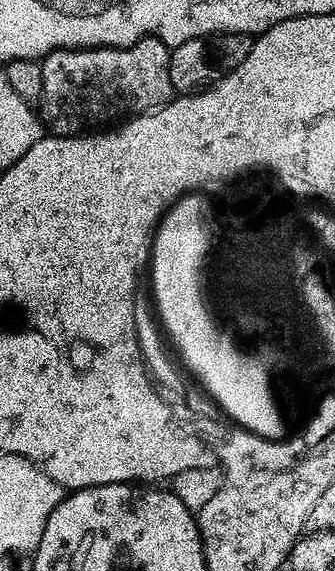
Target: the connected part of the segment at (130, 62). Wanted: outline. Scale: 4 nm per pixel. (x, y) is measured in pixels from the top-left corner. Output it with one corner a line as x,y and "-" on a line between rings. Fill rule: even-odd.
149,36
147,38
140,39
140,41
135,42
132,46
121,46
119,48
113,48
111,46
97,46
95,48
81,48
79,50
58,49
58,50
52,51
52,53
50,54
45,54
42,59
42,84
44,85
44,97
42,99
42,107
44,106
44,114
45,114
45,115
43,114
43,117
46,119
46,122
47,122
46,117
48,117
48,122
50,125
52,125
51,133
56,136
80,136
80,135
83,135
85,132
91,131
93,128
103,127
103,126
100,126
103,124
103,122
113,121
112,123
115,123
117,120
127,120
133,116
144,116
153,110
159,110
161,108
167,107
168,103
173,101
173,98
174,98
174,91
173,91
172,85
170,84
170,68
168,67
169,53
170,53
170,47
167,46
165,42
160,42
159,40
157,40
157,38
153,38

